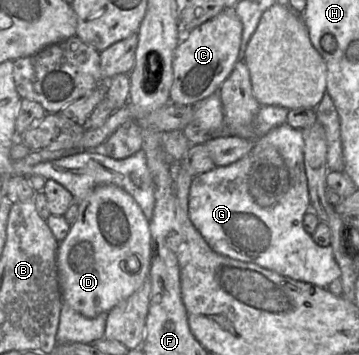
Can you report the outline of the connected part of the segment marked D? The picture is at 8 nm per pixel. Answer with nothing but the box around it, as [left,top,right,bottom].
[57,184,150,318]

